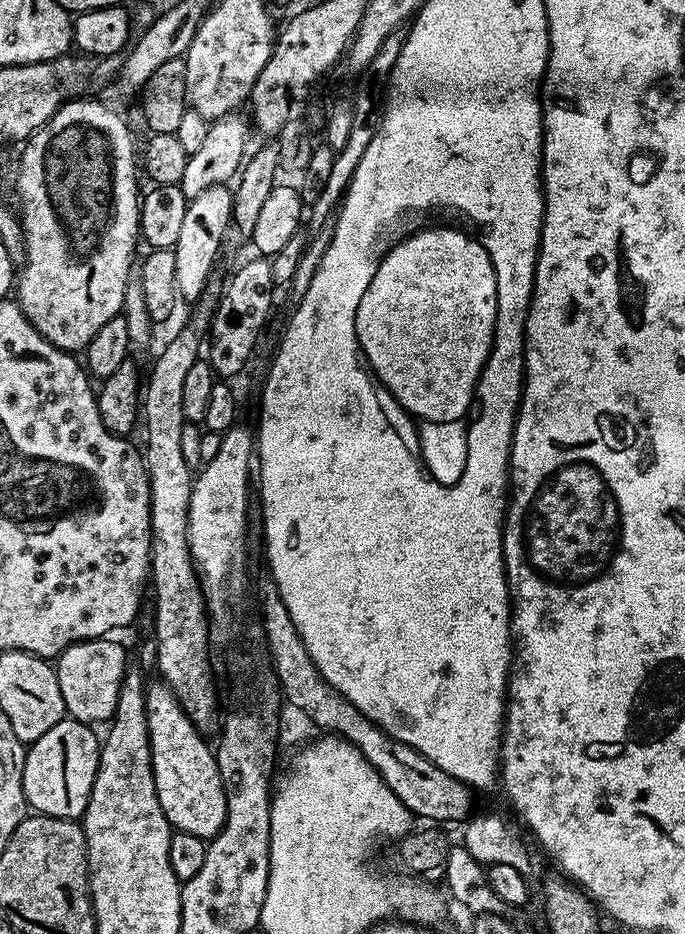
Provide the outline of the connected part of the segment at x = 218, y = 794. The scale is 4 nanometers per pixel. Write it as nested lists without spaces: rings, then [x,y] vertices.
[[[163,682],[157,684],[149,683],[146,688],[146,718],[148,719],[148,733],[150,734],[150,758],[152,759],[152,769],[154,770],[154,790],[158,790],[158,802],[162,806],[162,814],[166,814],[168,823],[172,825],[177,832],[185,832],[186,834],[194,834],[198,838],[202,838],[206,842],[216,836],[226,822],[226,790],[222,786],[222,778],[218,774],[218,762],[213,745],[207,744],[205,737],[190,722],[190,718],[186,718],[186,714],[182,710],[178,698],[174,698],[172,689]]]

